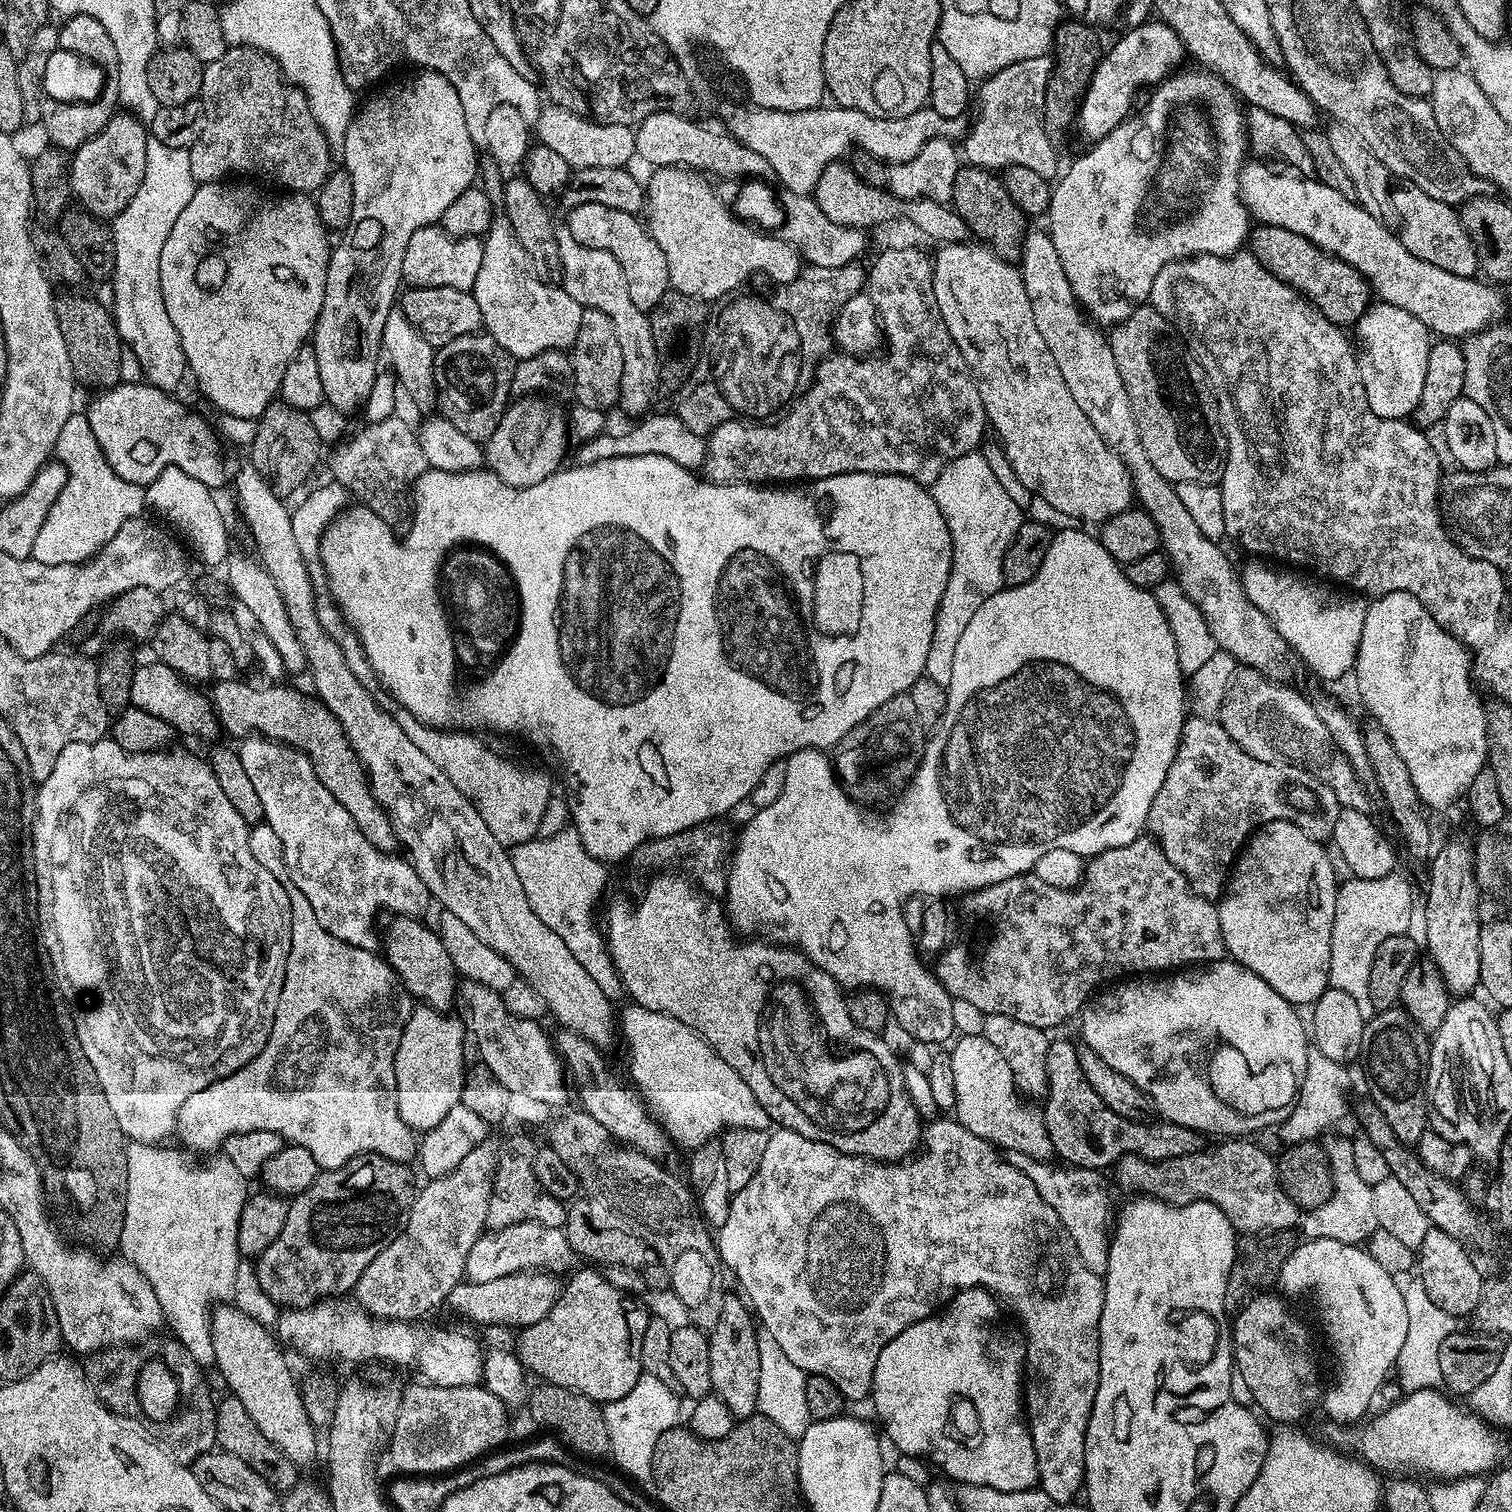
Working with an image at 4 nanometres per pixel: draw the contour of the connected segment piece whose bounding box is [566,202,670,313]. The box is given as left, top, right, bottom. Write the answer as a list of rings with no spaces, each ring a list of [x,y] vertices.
[[[594,202],[567,209],[566,215],[566,227],[570,234],[574,234],[574,238],[578,238],[582,246],[606,250],[608,259],[622,266],[622,274],[626,274],[626,290],[630,290],[634,306],[638,306],[638,310],[651,313],[652,308],[658,306],[662,294],[670,291],[670,270],[666,266],[666,254],[662,254],[662,246],[654,242],[641,217],[631,212],[614,210],[611,206],[598,206]]]

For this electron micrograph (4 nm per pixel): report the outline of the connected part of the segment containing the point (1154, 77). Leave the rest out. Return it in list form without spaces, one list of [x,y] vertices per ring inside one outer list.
[[[1149,18],[1140,25],[1129,27],[1125,31],[1125,36],[1120,36],[1112,44],[1112,49],[1105,51],[1096,62],[1096,68],[1092,71],[1092,80],[1088,83],[1088,88],[1080,97],[1080,106],[1076,109],[1074,117],[1075,131],[1080,131],[1080,136],[1087,142],[1095,142],[1103,136],[1110,135],[1111,132],[1128,115],[1128,99],[1135,94],[1139,88],[1155,86],[1165,79],[1177,66],[1183,65],[1186,60],[1186,49],[1178,38],[1178,34],[1159,18]]]

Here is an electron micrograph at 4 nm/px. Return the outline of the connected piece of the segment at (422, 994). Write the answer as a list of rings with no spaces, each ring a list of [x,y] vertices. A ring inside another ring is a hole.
[[[396,916],[388,924],[388,929],[382,932],[382,952],[386,957],[388,964],[398,974],[398,978],[408,990],[408,995],[413,1001],[430,1008],[439,1008],[441,1010],[451,1009],[451,1004],[458,1000],[458,973],[454,962],[446,952],[443,945],[443,938],[439,931],[427,928],[423,919],[415,916]]]

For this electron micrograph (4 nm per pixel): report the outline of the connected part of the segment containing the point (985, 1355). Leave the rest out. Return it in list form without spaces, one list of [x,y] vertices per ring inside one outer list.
[[[979,1286],[975,1288],[962,1288],[953,1295],[937,1316],[925,1315],[922,1320],[915,1320],[898,1338],[894,1338],[878,1354],[878,1362],[874,1366],[872,1375],[872,1395],[871,1403],[876,1403],[876,1412],[880,1415],[880,1420],[884,1423],[883,1435],[892,1439],[892,1444],[900,1452],[905,1452],[908,1456],[929,1456],[934,1463],[940,1464],[940,1468],[949,1476],[956,1480],[957,1485],[973,1484],[974,1486],[994,1486],[994,1490],[1026,1490],[1035,1488],[1038,1484],[1038,1462],[1034,1454],[1034,1442],[1028,1429],[1026,1419],[1026,1405],[1023,1398],[1023,1390],[1026,1383],[1026,1341],[1015,1327],[1004,1321],[1004,1316],[1000,1313],[1001,1301],[987,1288]]]

